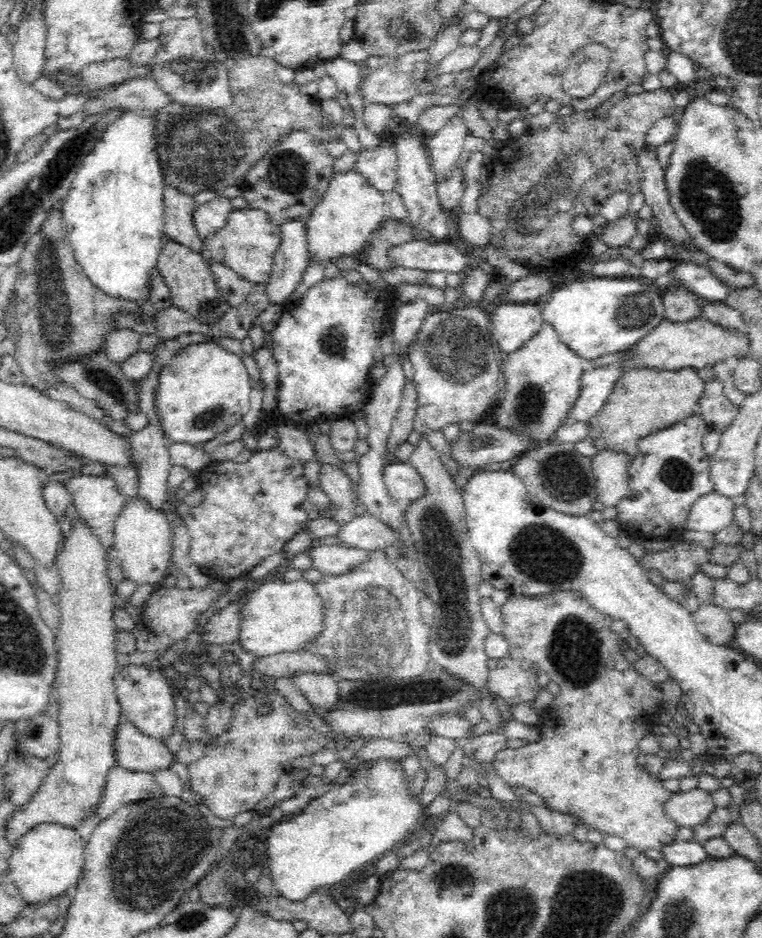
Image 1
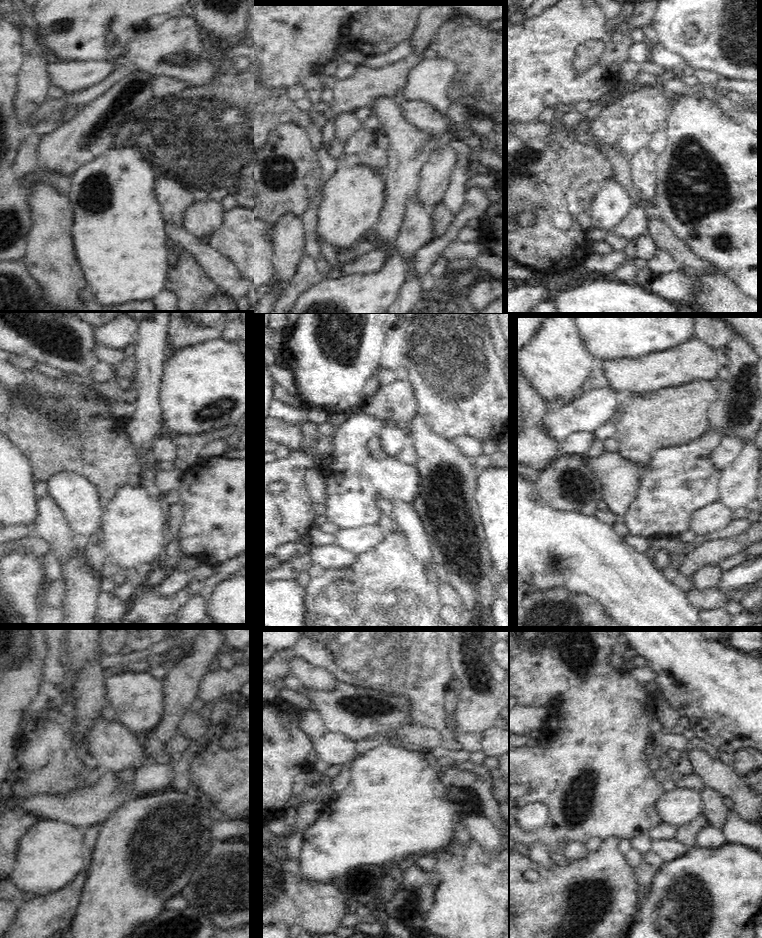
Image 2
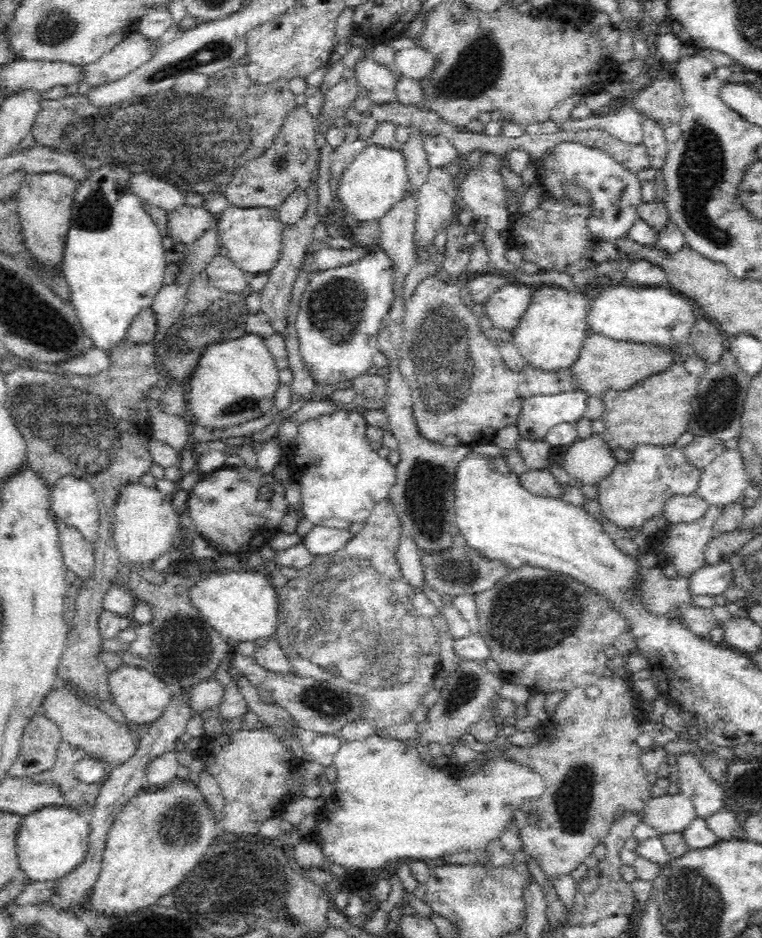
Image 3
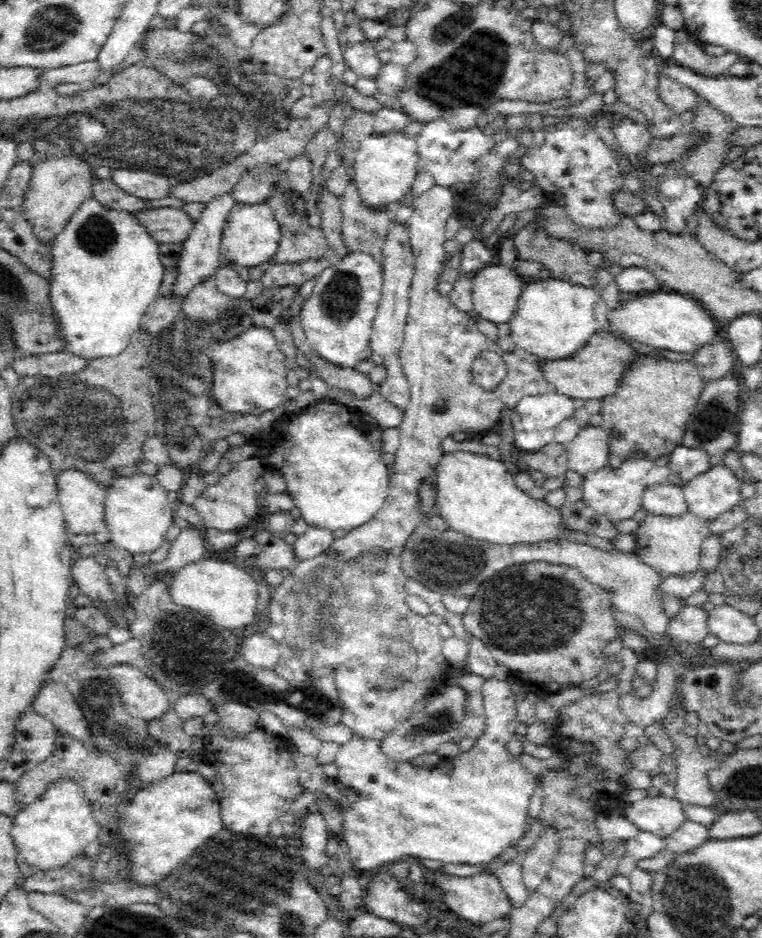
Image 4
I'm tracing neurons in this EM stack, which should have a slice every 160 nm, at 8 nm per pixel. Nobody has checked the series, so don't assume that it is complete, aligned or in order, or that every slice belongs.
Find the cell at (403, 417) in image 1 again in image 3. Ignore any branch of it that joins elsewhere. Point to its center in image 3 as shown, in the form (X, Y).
(371, 391)

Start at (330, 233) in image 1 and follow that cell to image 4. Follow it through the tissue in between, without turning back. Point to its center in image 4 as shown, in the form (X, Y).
(386, 166)

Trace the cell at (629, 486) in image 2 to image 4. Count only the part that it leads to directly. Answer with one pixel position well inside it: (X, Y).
(590, 452)

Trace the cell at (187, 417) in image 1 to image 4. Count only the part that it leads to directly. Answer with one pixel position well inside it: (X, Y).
(249, 375)

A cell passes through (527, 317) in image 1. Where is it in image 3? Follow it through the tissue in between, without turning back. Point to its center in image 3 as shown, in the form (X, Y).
(505, 310)

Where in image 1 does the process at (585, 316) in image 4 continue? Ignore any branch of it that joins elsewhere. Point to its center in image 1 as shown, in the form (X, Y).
(543, 379)

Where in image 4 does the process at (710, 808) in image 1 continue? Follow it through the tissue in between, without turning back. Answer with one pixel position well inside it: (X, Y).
(661, 816)

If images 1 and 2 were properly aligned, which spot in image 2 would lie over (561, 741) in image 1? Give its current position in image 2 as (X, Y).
(564, 744)

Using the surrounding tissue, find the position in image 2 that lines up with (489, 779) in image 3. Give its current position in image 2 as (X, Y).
(497, 782)

